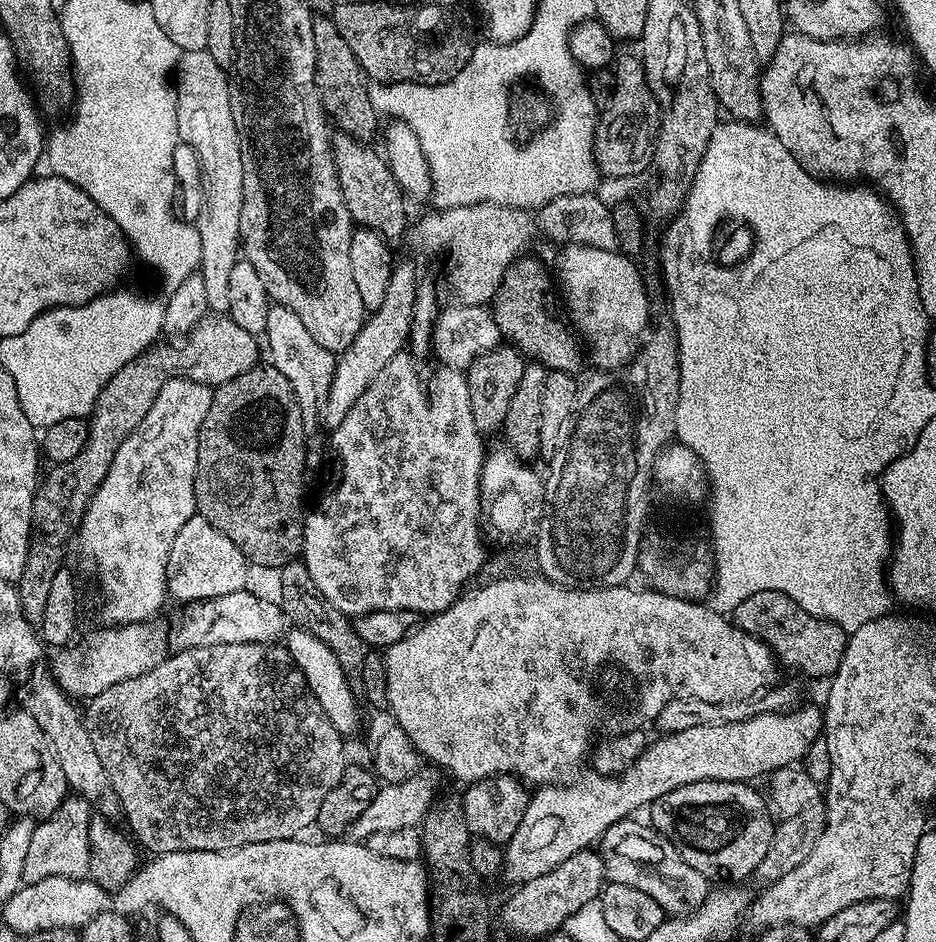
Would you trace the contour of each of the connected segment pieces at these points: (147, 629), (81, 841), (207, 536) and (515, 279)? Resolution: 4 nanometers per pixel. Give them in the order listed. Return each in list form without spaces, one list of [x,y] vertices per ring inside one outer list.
[[[155,623],[121,624],[108,629],[93,644],[85,648],[69,647],[57,651],[56,661],[50,665],[51,675],[63,692],[72,698],[100,696],[102,690],[130,678],[152,672],[166,658],[164,652],[164,632],[155,628]]]
[[[69,798],[65,800],[63,810],[37,823],[34,838],[30,838],[30,851],[26,854],[24,884],[36,884],[51,876],[71,880],[82,880],[88,876],[92,847],[88,837],[90,815],[87,806],[83,799]]]
[[[199,514],[192,516],[182,530],[178,530],[178,538],[174,538],[174,546],[170,546],[170,558],[166,566],[168,594],[174,601],[181,600],[184,606],[191,606],[201,600],[213,600],[222,594],[234,594],[244,591],[249,562],[206,517]]]
[[[532,254],[521,256],[508,267],[504,281],[496,290],[490,311],[498,322],[501,333],[507,339],[509,336],[513,340],[509,341],[525,357],[531,358],[535,363],[543,364],[545,368],[553,372],[576,374],[579,373],[582,344],[577,333],[570,327],[565,313],[564,316],[560,313],[562,304],[558,299],[558,288],[554,283],[553,273],[549,272],[544,269],[543,262],[535,260]]]

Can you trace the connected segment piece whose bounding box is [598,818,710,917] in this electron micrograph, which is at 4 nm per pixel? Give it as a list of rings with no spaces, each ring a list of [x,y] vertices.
[[[629,818],[619,820],[604,831],[598,841],[598,851],[604,863],[605,877],[611,883],[634,886],[634,890],[650,894],[669,917],[687,916],[702,906],[710,891],[710,881],[687,864],[665,836],[644,824],[639,824],[636,818]]]

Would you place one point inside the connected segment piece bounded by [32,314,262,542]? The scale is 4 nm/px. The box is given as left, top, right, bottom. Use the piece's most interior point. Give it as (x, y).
(216, 350)

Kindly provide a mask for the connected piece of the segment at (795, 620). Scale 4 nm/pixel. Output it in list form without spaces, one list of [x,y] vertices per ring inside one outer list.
[[[760,592],[738,605],[730,616],[737,628],[764,643],[783,667],[797,668],[808,676],[831,678],[848,645],[849,633],[840,625],[819,620],[781,592]]]

